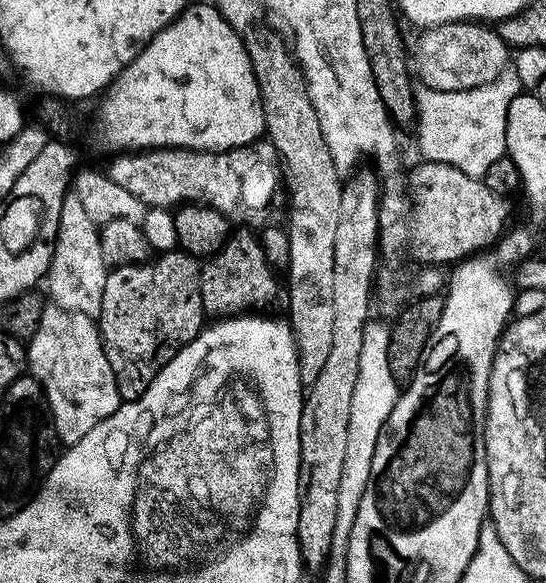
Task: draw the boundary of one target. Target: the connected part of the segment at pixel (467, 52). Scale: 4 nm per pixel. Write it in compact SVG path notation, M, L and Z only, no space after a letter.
M451 20L439 22L421 31L422 39L418 42L418 62L422 65L422 74L431 78L435 90L473 90L475 86L483 86L485 82L498 77L507 69L506 53L508 47L497 29L488 27L478 20Z

